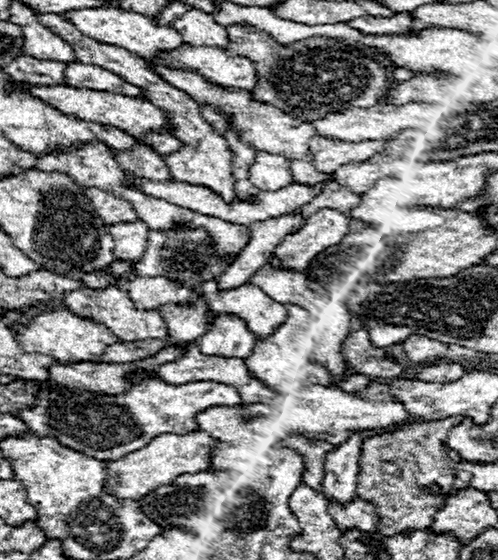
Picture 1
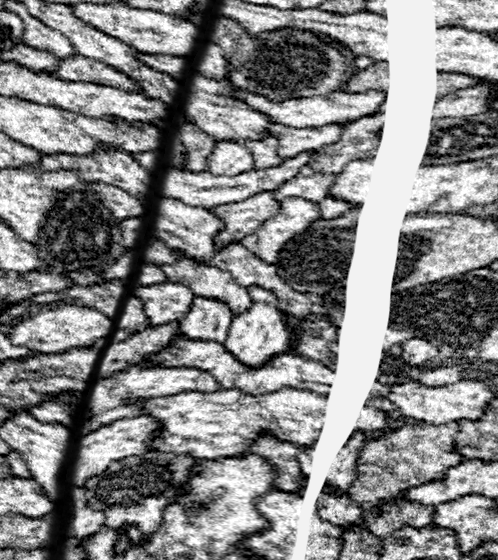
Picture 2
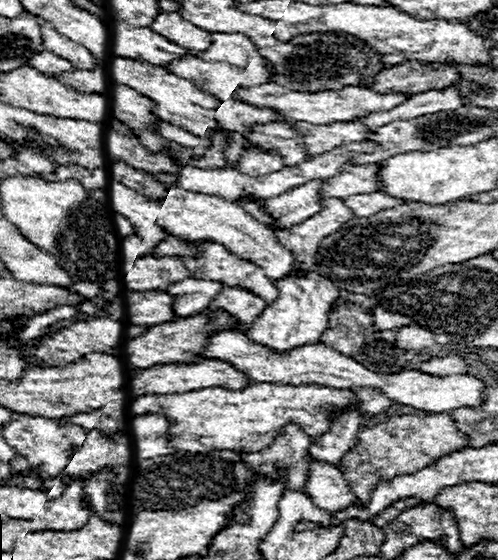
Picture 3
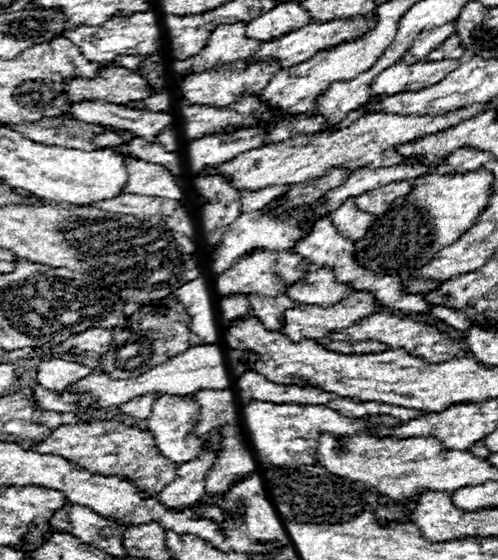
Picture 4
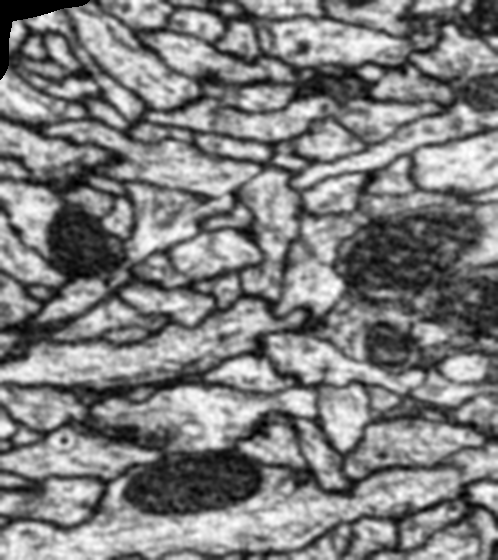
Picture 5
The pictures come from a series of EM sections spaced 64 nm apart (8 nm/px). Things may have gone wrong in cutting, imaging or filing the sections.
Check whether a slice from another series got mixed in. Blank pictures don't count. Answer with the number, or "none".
none

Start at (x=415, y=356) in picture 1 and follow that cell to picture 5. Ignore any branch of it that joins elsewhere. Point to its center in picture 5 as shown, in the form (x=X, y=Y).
(x=425, y=334)

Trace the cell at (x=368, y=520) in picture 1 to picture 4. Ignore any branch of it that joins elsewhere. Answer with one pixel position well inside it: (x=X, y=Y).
(x=187, y=489)

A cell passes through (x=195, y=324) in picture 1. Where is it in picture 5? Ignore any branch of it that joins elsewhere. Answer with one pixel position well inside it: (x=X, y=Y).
(x=226, y=291)

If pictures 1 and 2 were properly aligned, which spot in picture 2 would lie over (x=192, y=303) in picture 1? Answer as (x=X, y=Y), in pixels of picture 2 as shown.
(x=164, y=291)

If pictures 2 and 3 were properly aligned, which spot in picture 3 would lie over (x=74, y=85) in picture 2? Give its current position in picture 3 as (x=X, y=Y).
(x=91, y=95)

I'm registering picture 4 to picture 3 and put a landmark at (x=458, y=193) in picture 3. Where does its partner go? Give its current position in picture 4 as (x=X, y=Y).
(x=58, y=197)

